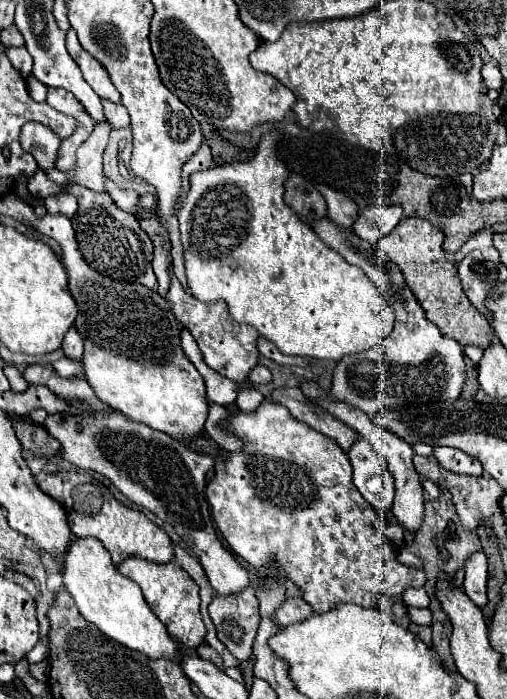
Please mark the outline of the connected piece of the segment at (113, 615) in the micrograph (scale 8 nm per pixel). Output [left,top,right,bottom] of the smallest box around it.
[63,540,181,658]

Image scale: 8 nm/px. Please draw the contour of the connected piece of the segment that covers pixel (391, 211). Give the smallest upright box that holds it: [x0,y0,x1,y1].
[353,206,403,246]

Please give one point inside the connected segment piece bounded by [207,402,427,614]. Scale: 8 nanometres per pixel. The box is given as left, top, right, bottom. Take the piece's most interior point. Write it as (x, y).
(287, 500)

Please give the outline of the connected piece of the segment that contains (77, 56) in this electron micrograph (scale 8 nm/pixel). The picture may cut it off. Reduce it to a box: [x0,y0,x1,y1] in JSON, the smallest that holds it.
[67,30,121,104]

